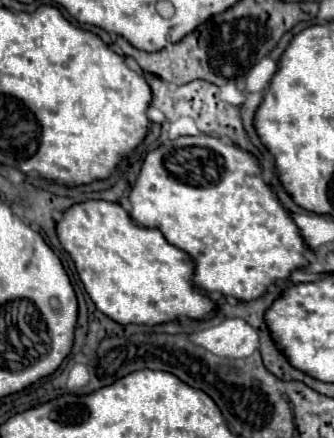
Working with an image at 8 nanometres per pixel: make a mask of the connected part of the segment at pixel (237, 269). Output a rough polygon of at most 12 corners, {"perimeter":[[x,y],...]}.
{"perimeter":[[203,133],[147,153],[137,225],[197,289],[251,301],[307,265],[255,157]]}

